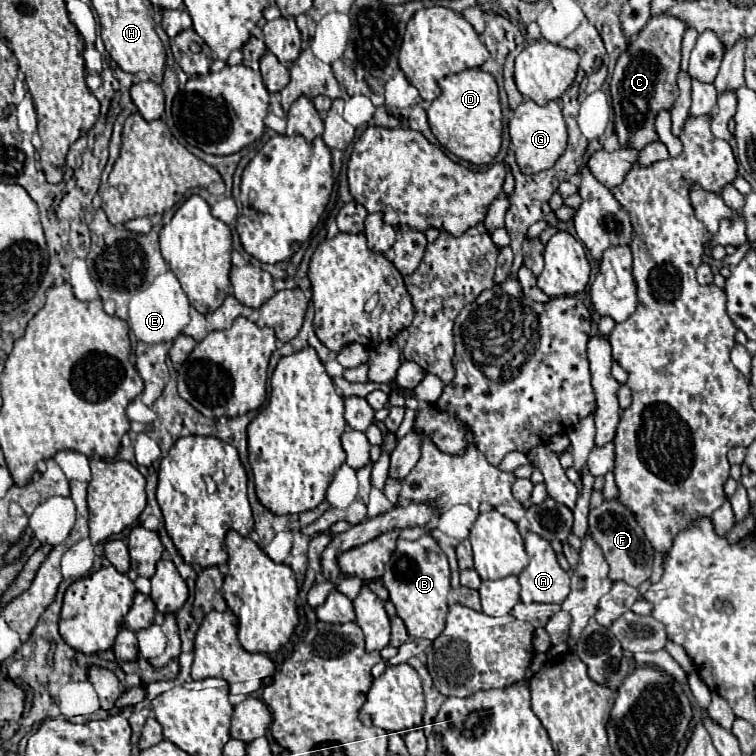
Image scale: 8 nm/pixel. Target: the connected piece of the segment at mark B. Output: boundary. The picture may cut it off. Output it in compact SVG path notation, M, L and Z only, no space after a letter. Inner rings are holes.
M422 534L414 542L398 538L396 552L388 560L382 582L390 592L390 600L396 606L398 616L406 624L410 638L436 640L442 634L448 612L446 598L448 598L448 588L451 587L450 568L446 554L440 550L440 546L430 534ZM430 554L436 554L440 562L430 562Z

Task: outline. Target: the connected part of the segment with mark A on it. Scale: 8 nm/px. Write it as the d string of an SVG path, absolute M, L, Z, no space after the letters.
M532 532L524 536L524 546L530 562L518 576L522 586L520 600L524 604L562 604L570 594L570 574L560 568L552 546Z

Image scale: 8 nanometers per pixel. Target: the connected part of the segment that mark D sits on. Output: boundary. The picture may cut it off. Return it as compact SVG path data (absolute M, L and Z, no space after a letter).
M468 68L458 74L444 76L440 80L442 94L432 100L428 112L428 124L438 142L470 164L490 164L502 142L502 112L498 100L498 86L494 76L480 68Z

